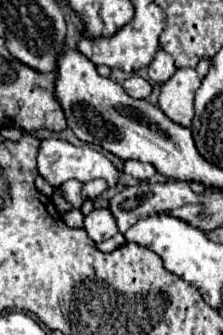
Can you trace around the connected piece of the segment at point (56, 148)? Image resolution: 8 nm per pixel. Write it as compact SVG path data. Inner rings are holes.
M59 138L41 140L39 154L37 154L37 170L53 188L59 188L67 180L89 182L89 180L97 180L97 178L105 180L107 188L115 188L119 184L119 180L121 180L119 170L115 168L115 164L105 154L101 154L101 152L89 148L89 146L69 144L67 140L59 140Z

